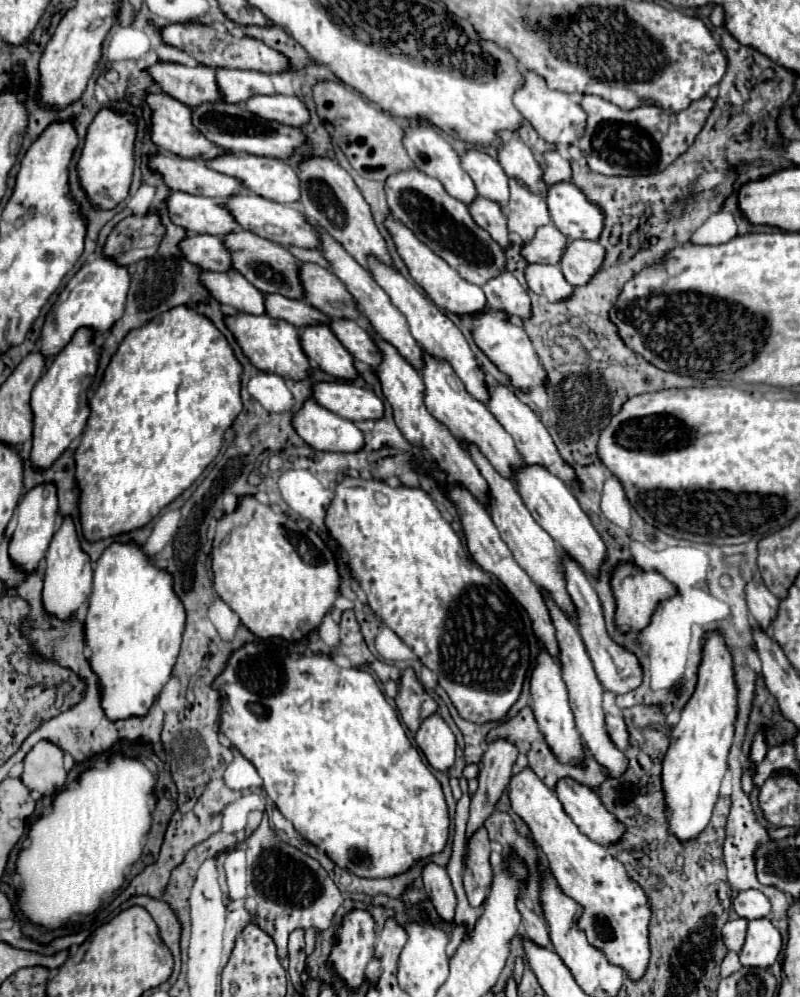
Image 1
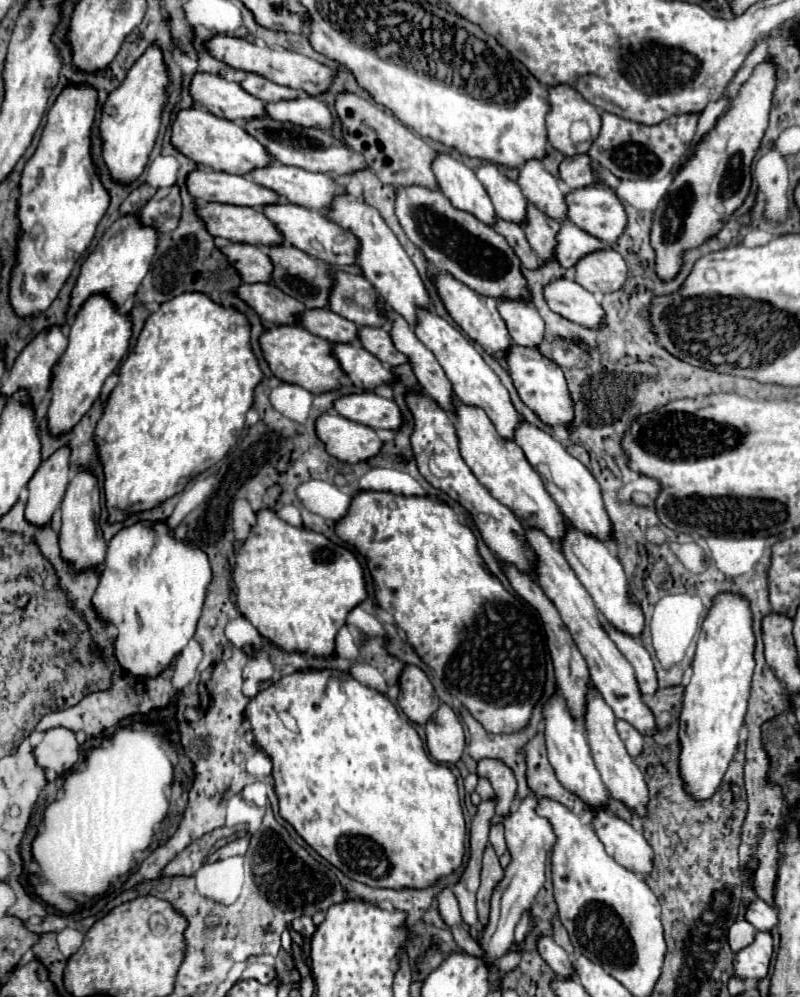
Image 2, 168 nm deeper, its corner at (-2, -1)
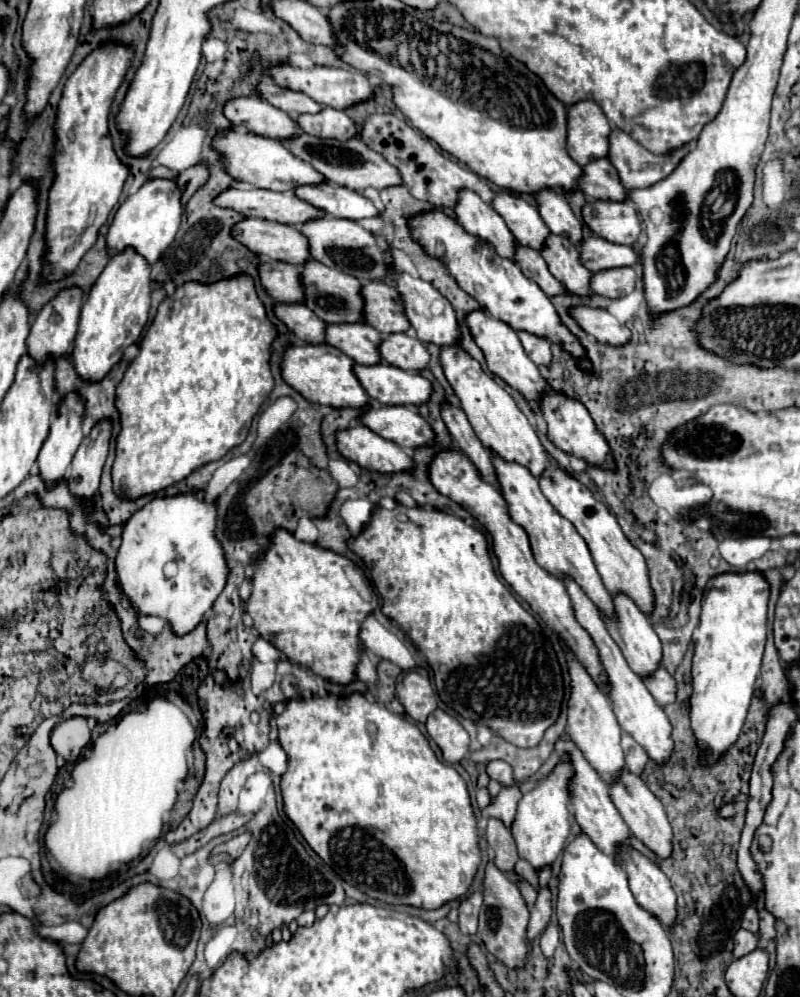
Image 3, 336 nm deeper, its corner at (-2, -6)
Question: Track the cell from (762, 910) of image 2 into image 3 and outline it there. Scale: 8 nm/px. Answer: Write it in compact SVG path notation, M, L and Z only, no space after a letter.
M763 909L763 911L759 911L759 919L761 919L761 927L759 927L761 939L763 941L775 939L775 917Z

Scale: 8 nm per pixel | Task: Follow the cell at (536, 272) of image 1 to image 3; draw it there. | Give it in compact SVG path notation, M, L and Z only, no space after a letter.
M577 307L573 309L573 317L577 323L593 335L599 343L605 345L627 345L631 341L631 331L627 325L621 325L613 315L609 315L605 309L593 309L593 307Z

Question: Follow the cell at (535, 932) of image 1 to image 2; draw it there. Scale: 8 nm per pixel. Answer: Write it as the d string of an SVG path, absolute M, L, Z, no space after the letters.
M539 936L537 950L539 950L541 958L553 968L553 972L557 976L563 976L565 978L565 976L571 976L573 974L571 956L551 936Z

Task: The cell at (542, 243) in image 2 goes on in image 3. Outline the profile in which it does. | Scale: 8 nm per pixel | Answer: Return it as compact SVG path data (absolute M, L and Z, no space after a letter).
M549 235L541 255L549 265L549 271L565 285L569 293L581 295L581 297L591 295L589 283L591 283L593 273L581 263L579 249L571 245L567 237Z

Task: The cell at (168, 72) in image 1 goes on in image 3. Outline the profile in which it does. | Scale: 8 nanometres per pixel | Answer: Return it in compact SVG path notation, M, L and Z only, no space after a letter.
M257 95L227 101L225 117L233 125L243 125L255 135L279 141L283 141L283 137L295 137L295 133L299 131L299 125L293 117Z

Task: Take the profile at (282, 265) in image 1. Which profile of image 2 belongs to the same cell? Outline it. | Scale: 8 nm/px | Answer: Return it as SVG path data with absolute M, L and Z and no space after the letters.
M291 244L269 246L267 256L271 256L271 262L273 262L273 272L271 272L269 282L275 288L279 288L281 292L299 300L301 304L305 304L305 308L325 308L327 306L327 298L329 298L329 290L331 290L331 272L321 268L315 258L307 256L305 252L301 252L299 248L291 246Z

